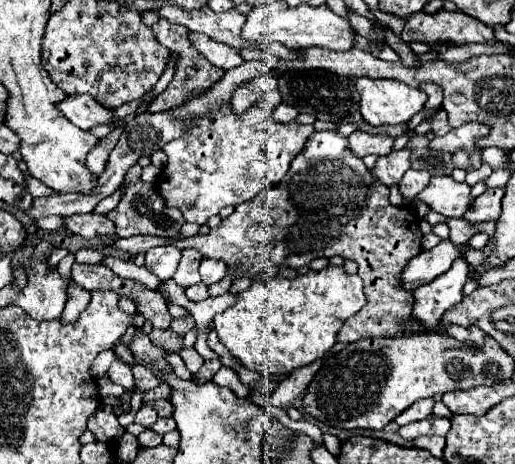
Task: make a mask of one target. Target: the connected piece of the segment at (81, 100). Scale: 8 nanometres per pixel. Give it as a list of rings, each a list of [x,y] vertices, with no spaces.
[[[68,95],[64,101],[56,103],[56,107],[64,113],[66,119],[70,119],[76,127],[84,131],[100,123],[110,123],[114,119],[112,111],[100,107],[100,103],[96,103],[96,99],[88,95]]]

